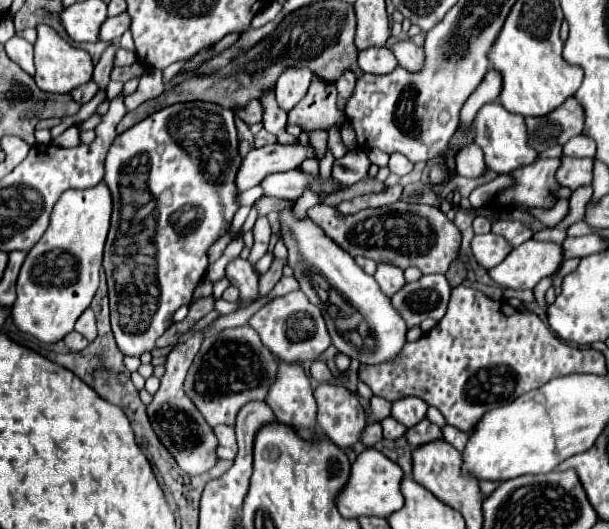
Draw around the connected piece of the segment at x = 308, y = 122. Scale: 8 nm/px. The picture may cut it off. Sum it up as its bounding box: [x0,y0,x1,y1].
[288,74,344,132]

